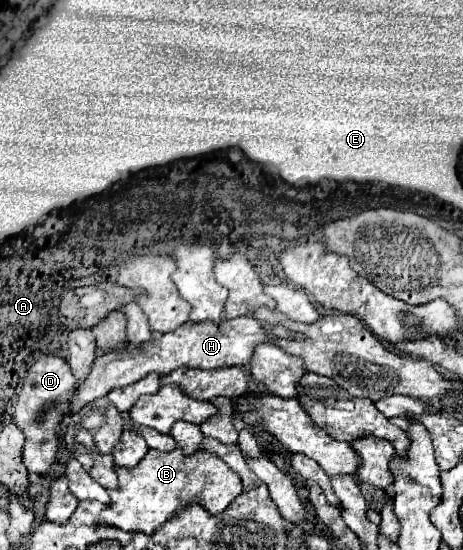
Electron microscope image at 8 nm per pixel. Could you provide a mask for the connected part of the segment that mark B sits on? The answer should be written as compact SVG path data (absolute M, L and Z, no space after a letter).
M180 448L172 452L148 450L148 454L134 468L116 466L118 488L108 490L110 504L102 510L96 524L114 526L124 532L144 532L152 534L164 522L178 514L178 508L188 504L200 504L212 514L224 512L228 504L240 494L240 478L214 454L196 452L184 456Z

